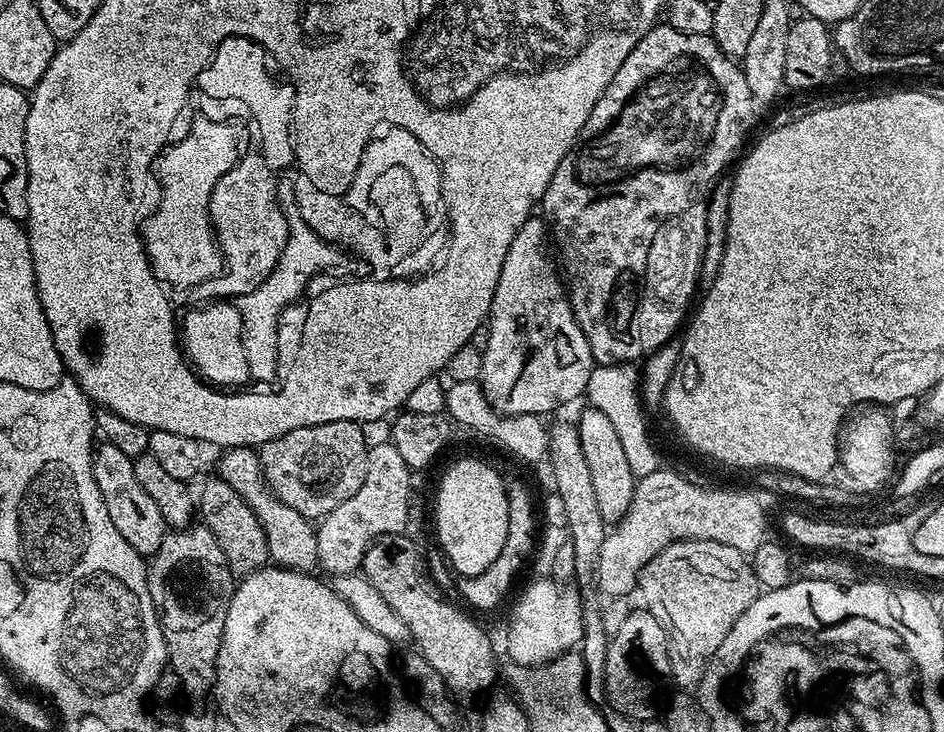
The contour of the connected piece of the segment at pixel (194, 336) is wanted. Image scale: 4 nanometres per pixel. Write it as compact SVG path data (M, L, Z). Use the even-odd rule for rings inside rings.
M218 300L188 313L182 320L182 340L189 361L207 383L238 388L251 379L242 345L241 315L233 303Z

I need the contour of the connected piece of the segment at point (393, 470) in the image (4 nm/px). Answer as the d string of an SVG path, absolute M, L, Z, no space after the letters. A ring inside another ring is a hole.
M395 444L374 446L368 450L366 478L362 478L362 486L358 486L346 502L334 506L316 528L316 558L319 567L324 567L329 577L355 573L363 565L366 550L374 541L396 536L407 529L410 490L414 487L412 476L413 469L409 468L406 458L398 454Z

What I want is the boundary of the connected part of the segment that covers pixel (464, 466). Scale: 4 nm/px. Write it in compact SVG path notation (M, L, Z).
M468 456L465 460L456 460L440 476L440 485L436 488L436 536L440 539L440 548L448 555L457 577L477 576L490 567L490 562L502 554L502 545L506 542L508 529L508 489L503 480L484 460L475 460Z

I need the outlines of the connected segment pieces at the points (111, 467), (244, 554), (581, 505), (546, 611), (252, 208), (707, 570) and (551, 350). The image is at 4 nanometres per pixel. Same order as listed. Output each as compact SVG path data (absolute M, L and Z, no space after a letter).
M101 443L92 458L92 473L98 482L102 502L106 502L106 514L110 514L110 522L114 522L114 530L118 530L118 534L122 534L122 538L142 557L148 558L164 541L166 525L156 503L148 497L146 490L142 490L138 478L134 478L132 461L133 457L122 454L122 450Z
M213 478L203 481L204 489L198 492L198 516L203 527L214 534L218 546L222 546L222 554L230 566L233 577L243 578L256 572L259 568L269 563L268 547L266 546L266 534L262 530L262 522L250 510L248 503L225 480Z
M575 423L556 424L548 428L548 455L547 463L552 463L552 484L554 492L561 496L566 506L566 519L569 523L570 534L573 538L575 579L591 581L596 575L598 554L602 550L602 542L606 535L606 522L602 518L602 510L598 510L598 498L594 494L594 481L590 479L590 465L586 463L586 454L582 450L580 429Z
M551 578L536 580L524 588L524 593L516 600L512 608L512 617L508 620L508 656L516 664L539 666L550 660L563 656L565 652L575 649L584 638L584 618L586 608L580 605L580 596L572 586L561 586Z
M252 150L249 156L248 153L241 155L236 165L226 174L222 174L222 178L218 178L218 186L214 186L214 194L210 194L208 213L220 250L224 254L226 271L208 281L206 291L212 298L235 298L250 294L250 290L258 290L258 286L266 282L270 270L274 270L288 237L288 220L280 209L280 199L276 196L277 179L277 173L272 172L270 166L266 166L263 156L256 150Z
M674 540L670 546L666 546L655 558L644 567L640 572L638 581L638 592L644 595L643 607L650 614L654 614L654 618L658 618L658 622L662 622L662 630L666 630L666 638L668 639L668 657L672 660L671 679L675 687L680 690L692 690L696 683L703 681L706 676L706 665L711 660L712 655L716 653L722 646L722 642L726 642L726 634L730 634L730 630L734 626L734 622L738 622L738 618L742 618L742 614L760 595L762 589L760 583L756 580L756 575L752 569L749 557L745 553L734 550L734 546L722 546L722 542L714 542L713 540Z
M530 218L520 227L518 234L514 236L514 242L510 242L510 250L506 250L506 262L502 262L502 274L498 278L498 286L496 287L496 293L492 299L492 305L488 311L488 319L486 321L486 325L490 330L490 344L483 352L484 374L482 377L482 387L485 396L491 400L493 408L505 416L540 416L541 414L545 414L544 412L552 412L555 408L560 408L563 404L568 404L571 400L578 399L579 396L580 398L583 397L594 367L592 347L590 346L590 342L586 342L586 334L582 334L582 330L578 326L569 293L566 291L565 281L558 271L557 261L555 264L548 257L548 244L550 248L549 225L543 219L540 219L541 221L536 219Z

